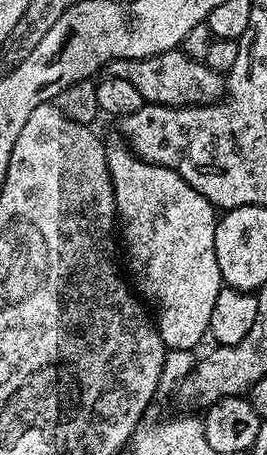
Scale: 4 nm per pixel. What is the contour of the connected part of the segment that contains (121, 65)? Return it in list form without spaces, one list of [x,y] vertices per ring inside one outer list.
[[[183,50],[166,51],[144,59],[115,59],[107,64],[106,74],[129,81],[141,93],[144,103],[166,107],[189,107],[201,103],[217,103],[225,95],[225,79],[202,59],[189,57]]]

